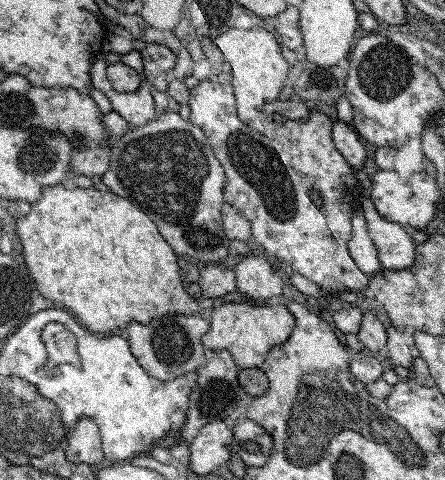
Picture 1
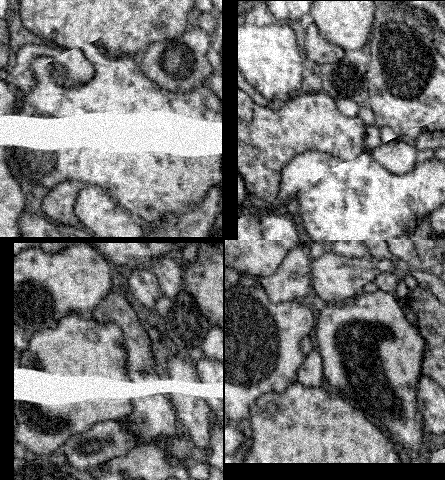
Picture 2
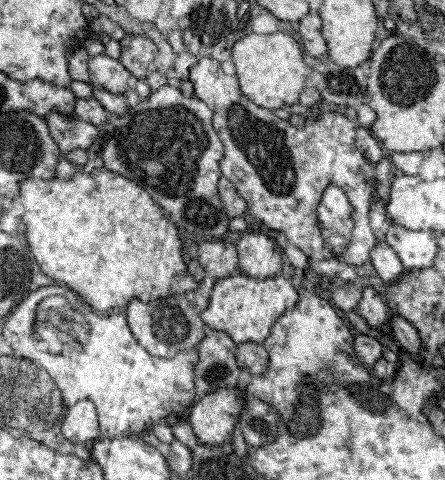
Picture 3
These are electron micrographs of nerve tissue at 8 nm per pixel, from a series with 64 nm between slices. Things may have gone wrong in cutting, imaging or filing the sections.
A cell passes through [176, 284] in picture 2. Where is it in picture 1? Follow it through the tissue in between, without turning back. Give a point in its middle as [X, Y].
[374, 335]

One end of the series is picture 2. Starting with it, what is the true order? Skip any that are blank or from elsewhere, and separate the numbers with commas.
2, 3, 1

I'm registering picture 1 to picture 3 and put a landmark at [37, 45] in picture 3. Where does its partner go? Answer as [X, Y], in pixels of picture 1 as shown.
[57, 51]

